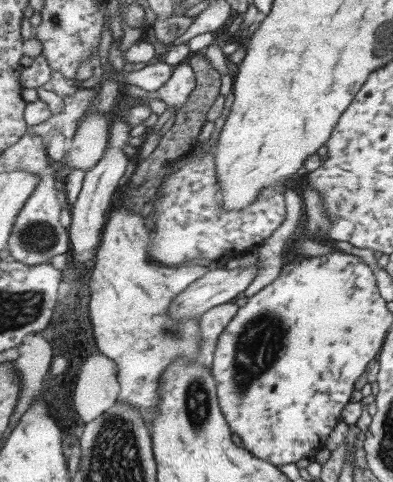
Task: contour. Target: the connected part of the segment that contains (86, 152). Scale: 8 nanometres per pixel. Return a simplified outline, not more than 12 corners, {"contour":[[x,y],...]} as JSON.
{"contour":[[92,113],[68,140],[68,169],[88,172],[109,142],[110,116]]}

